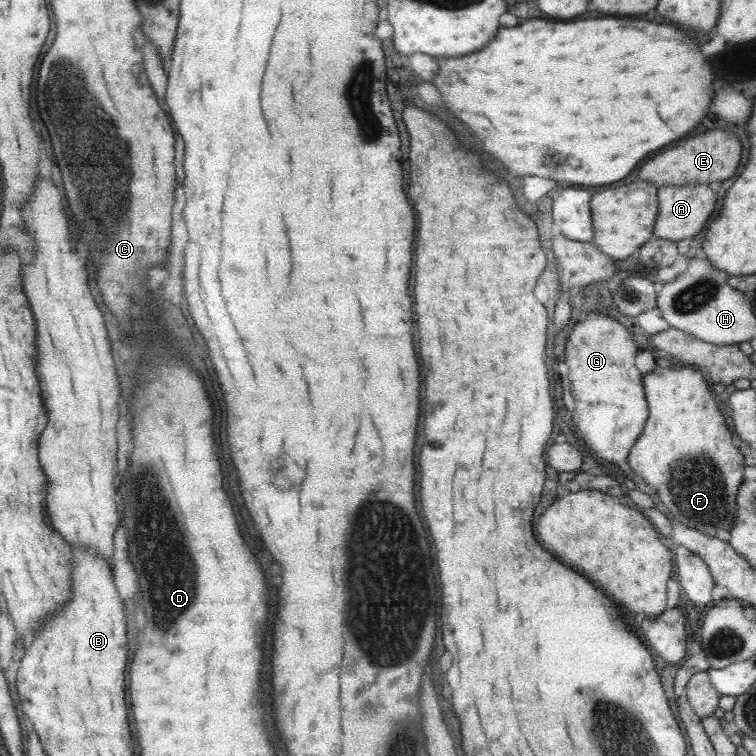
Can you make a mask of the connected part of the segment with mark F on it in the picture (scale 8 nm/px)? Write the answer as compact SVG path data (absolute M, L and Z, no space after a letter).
M674 362L644 374L643 384L650 406L650 418L630 450L629 465L654 488L666 508L682 524L728 542L736 518L738 486L744 482L742 473L746 464L739 444L732 443L734 432L728 427L724 413L716 403L712 385L702 371Z

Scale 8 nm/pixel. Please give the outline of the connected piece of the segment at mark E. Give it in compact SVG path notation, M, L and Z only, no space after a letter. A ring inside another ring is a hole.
M708 130L702 136L694 136L674 150L666 150L658 154L656 158L648 160L640 172L638 178L655 184L658 188L663 186L682 186L684 184L709 184L710 182L722 182L736 174L736 168L742 158L742 144L740 140L724 130Z

